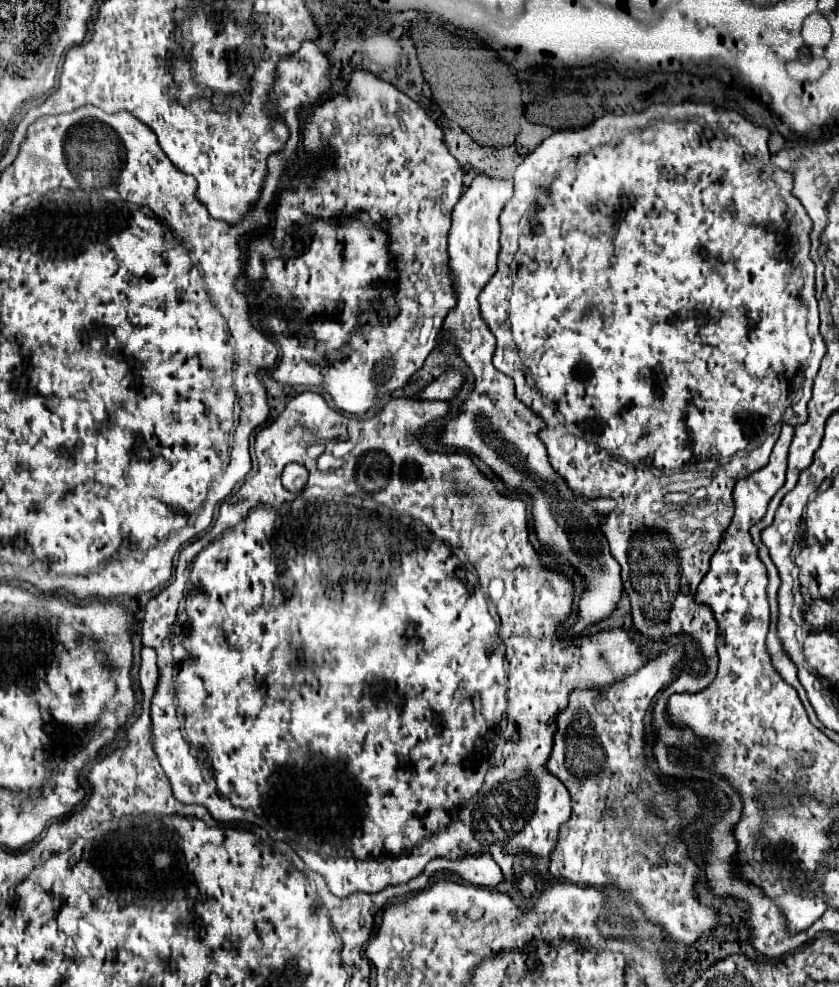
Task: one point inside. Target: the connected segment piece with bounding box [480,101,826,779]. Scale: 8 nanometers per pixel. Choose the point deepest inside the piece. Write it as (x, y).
(645, 357)

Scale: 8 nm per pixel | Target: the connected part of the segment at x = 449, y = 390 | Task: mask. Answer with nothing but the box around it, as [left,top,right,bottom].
[420,371,464,401]

